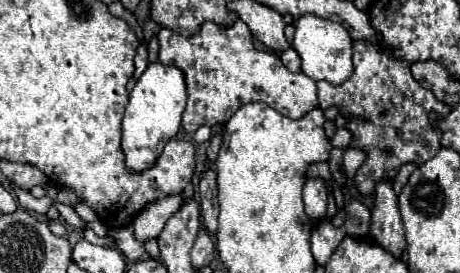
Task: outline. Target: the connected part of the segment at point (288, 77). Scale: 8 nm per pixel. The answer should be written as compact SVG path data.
M241 19L231 27L205 23L193 37L181 37L171 29L161 29L157 39L159 63L173 63L185 75L189 99L183 113L183 129L187 133L195 133L201 125L227 123L239 107L253 101L263 101L289 119L301 119L301 115L319 107L317 83L303 73L291 73L273 53L257 51L253 47L253 35Z

